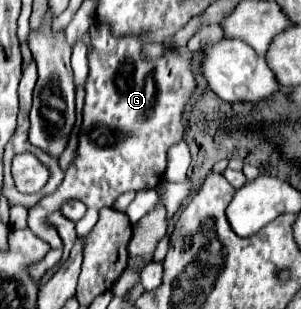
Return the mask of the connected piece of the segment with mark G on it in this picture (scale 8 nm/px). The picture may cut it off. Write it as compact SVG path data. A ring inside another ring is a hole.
M97 18L91 22L89 40L89 76L85 82L83 122L75 158L57 192L29 208L29 228L49 242L51 248L61 248L63 244L57 230L47 222L47 216L61 210L65 202L81 200L87 204L89 210L79 220L79 234L85 236L91 232L103 206L113 206L129 190L139 192L155 188L161 182L165 154L173 144L183 140L183 112L197 88L191 56L171 48L169 42L163 42L163 56L149 60L143 56L145 44L141 40L129 40L129 36L117 40L117 36L109 36L105 24L97 24Z

